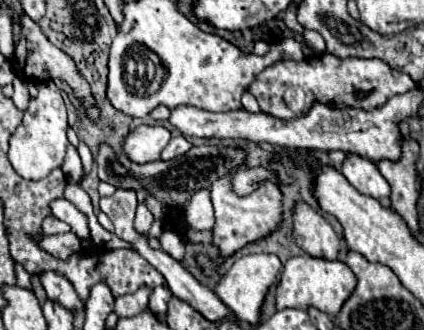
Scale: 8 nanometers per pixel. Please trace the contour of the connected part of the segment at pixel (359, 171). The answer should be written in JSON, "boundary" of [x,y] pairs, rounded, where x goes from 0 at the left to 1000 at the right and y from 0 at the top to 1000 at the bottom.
{"boundary":[[[818,467],[809,503],[804,503],[804,527],[823,545],[823,558],[833,570],[842,570],[851,588],[880,594],[880,600],[913,600],[922,570],[913,558],[913,545],[894,527],[889,503],[856,479],[856,473],[837,473],[837,467]]]}

